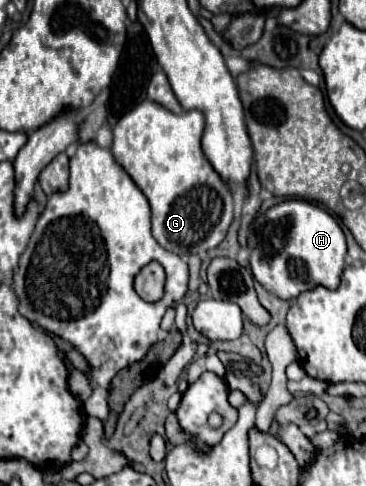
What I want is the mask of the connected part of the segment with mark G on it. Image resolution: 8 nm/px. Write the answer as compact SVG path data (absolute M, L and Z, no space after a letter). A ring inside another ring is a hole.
M144 100L124 114L114 126L112 154L114 160L128 172L134 184L144 192L152 206L152 236L158 244L176 254L204 254L216 248L234 220L234 200L228 184L212 168L202 152L200 138L204 132L204 116L198 110L182 112L180 116L166 110L164 106Z

